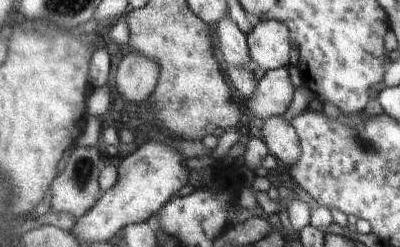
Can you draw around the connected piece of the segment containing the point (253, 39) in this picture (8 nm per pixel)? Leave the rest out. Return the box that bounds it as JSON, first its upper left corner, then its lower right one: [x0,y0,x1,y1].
[246,20,295,70]

